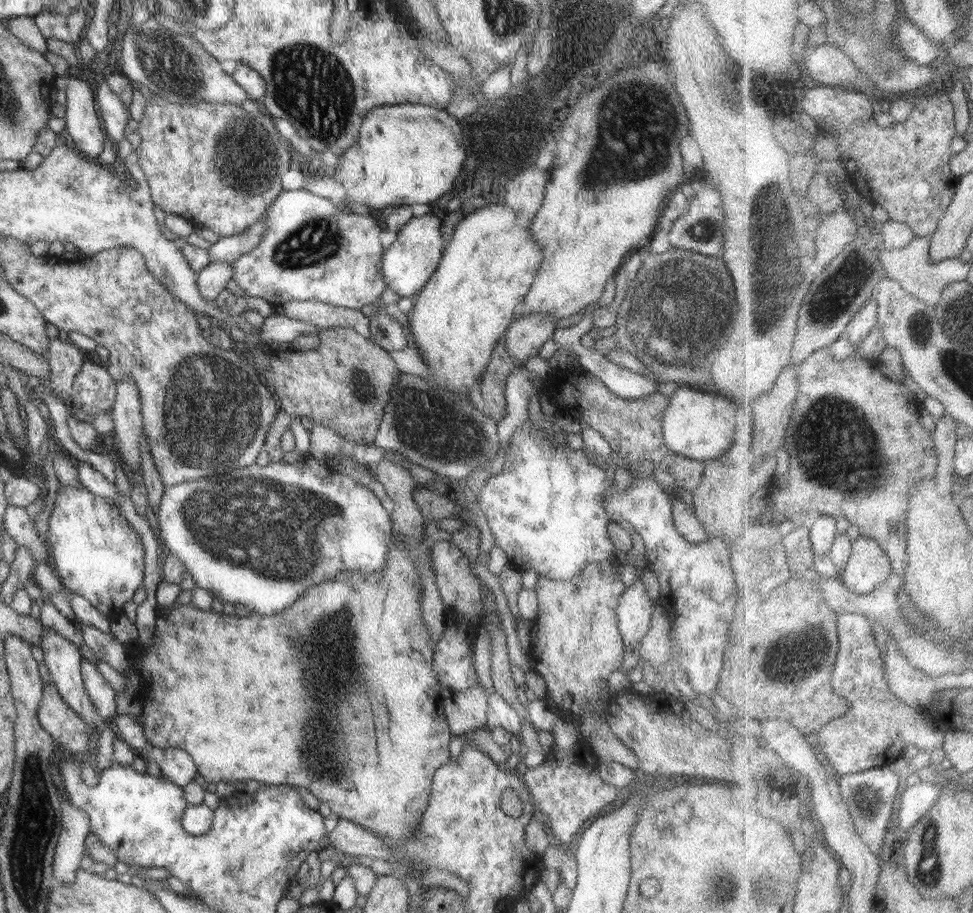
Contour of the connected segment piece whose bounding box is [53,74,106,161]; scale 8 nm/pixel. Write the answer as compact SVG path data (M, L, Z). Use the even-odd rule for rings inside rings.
M71 75L58 76L54 82L53 87L60 92L66 92L66 129L65 135L69 139L71 145L83 153L86 157L98 161L99 154L104 150L104 140L106 140L106 133L102 132L102 124L94 106L93 91L90 90L90 84L80 77Z

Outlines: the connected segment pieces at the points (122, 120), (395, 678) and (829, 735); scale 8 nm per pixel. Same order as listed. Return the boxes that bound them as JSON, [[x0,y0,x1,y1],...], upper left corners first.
[[96,83,131,142],[115,530,452,851],[817,613,952,777]]

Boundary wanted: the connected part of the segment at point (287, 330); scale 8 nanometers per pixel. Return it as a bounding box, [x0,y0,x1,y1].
[258,311,323,346]

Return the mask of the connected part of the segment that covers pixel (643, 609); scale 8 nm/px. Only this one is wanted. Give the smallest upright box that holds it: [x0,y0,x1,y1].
[616,578,656,648]

